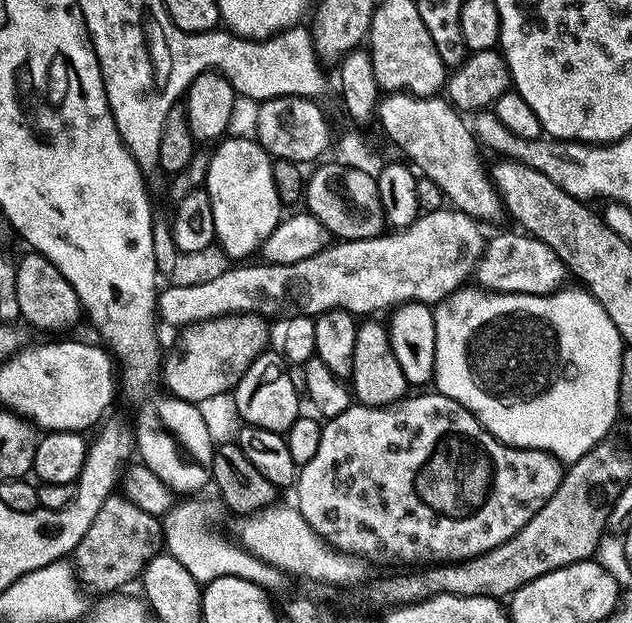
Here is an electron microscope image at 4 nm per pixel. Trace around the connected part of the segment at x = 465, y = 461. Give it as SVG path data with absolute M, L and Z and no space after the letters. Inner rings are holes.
M435 390L428 391L425 396L408 394L403 399L388 405L366 405L356 402L351 408L342 410L342 414L338 414L323 425L322 442L318 442L318 450L314 454L314 458L310 458L310 462L306 462L299 469L298 479L294 485L297 500L295 503L300 509L302 518L306 518L306 522L310 522L313 530L322 539L327 540L335 548L339 548L340 551L355 552L357 555L368 558L372 558L376 551L380 551L385 552L388 556L397 556L400 560L428 560L431 556L437 556L436 560L440 562L469 560L471 556L481 556L483 552L489 552L502 546L502 542L506 542L514 534L518 534L518 530L522 530L522 526L526 526L526 522L530 522L530 518L534 518L534 514L538 514L538 510L542 510L544 501L551 498L554 490L558 490L562 479L562 464L556 457L533 448L509 448L501 440L495 440L476 421L474 414L470 414L470 410L466 410L458 402L440 395ZM394 486L398 486L399 489L391 491L387 505L390 510L388 516L377 517L374 514L373 517L370 517L360 514L364 506L358 500L358 494L369 488L394 488Z

